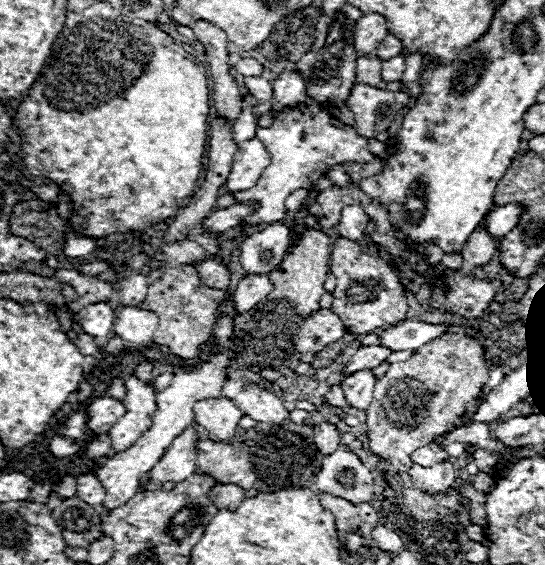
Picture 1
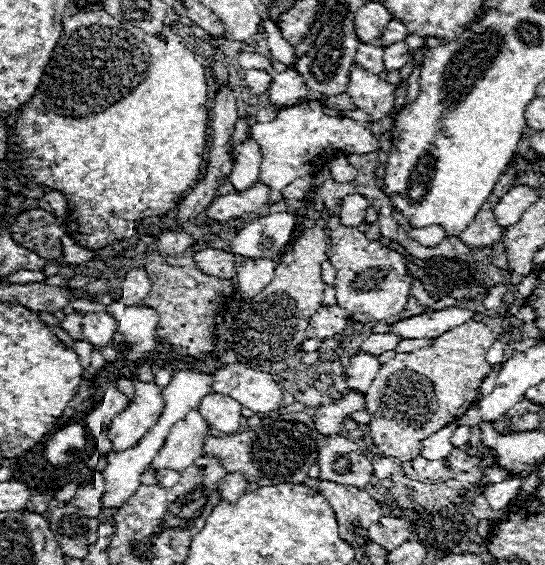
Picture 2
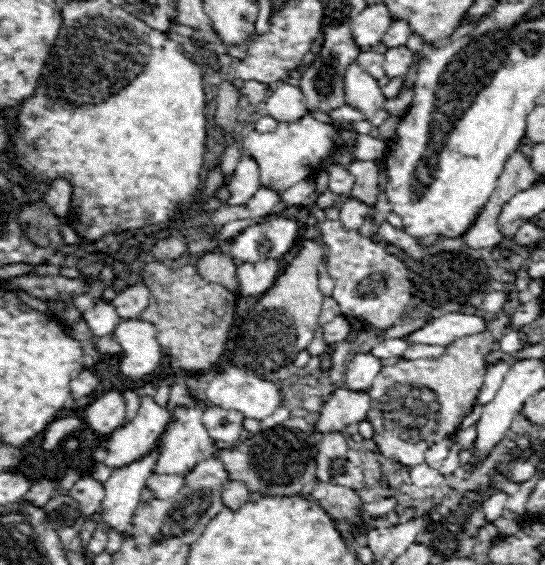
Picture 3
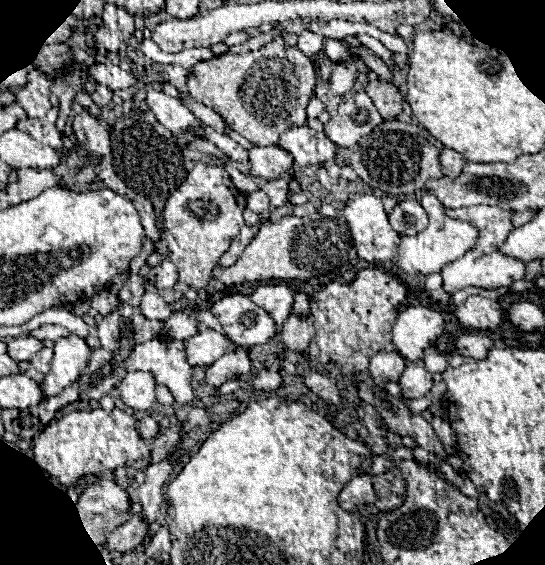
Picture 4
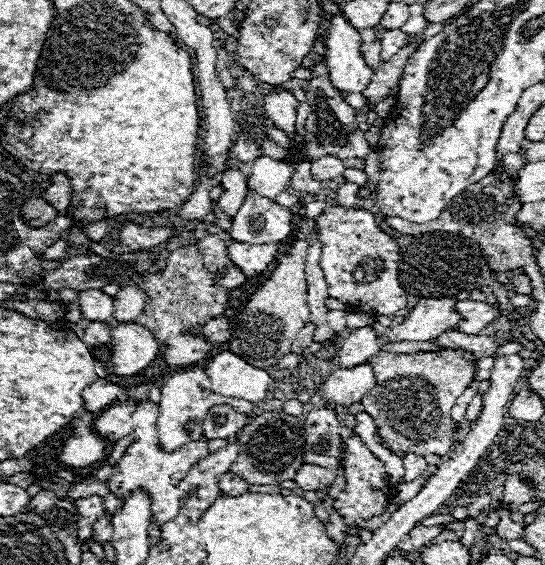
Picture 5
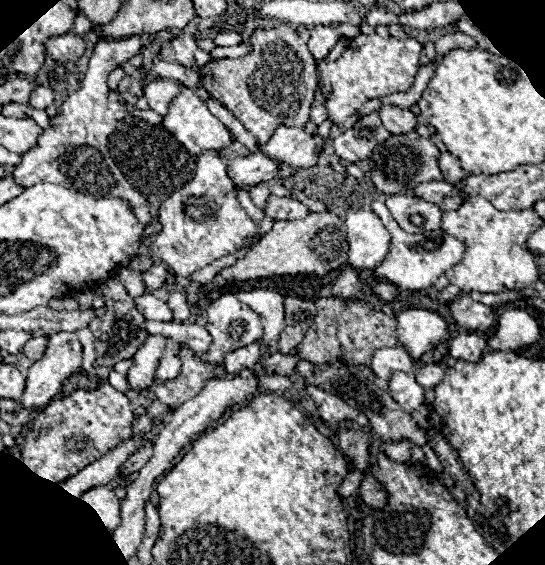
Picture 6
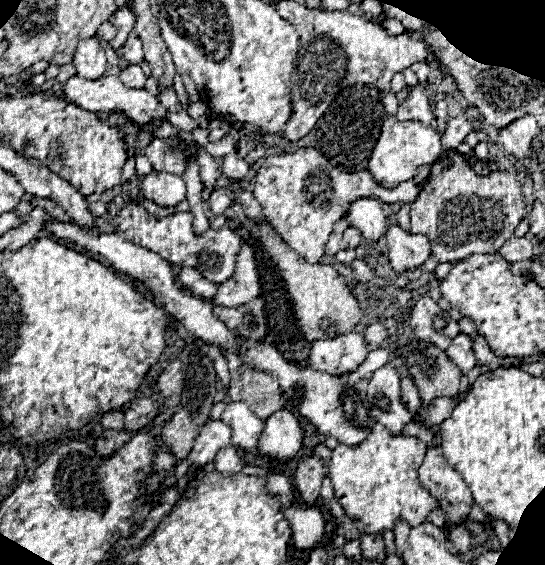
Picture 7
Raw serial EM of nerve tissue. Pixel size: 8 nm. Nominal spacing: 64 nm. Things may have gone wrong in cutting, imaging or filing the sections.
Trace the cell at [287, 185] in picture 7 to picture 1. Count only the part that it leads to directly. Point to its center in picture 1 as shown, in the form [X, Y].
[369, 294]

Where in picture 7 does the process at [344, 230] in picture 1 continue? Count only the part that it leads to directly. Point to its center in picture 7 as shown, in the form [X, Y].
[235, 166]

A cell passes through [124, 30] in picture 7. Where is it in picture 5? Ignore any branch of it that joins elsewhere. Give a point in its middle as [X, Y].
[439, 9]

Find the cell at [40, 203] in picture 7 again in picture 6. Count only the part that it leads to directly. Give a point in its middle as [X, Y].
[133, 463]

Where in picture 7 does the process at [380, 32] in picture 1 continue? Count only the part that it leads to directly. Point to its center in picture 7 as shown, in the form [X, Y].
[91, 58]

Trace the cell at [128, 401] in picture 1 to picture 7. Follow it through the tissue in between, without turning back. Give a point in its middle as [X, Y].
[377, 482]

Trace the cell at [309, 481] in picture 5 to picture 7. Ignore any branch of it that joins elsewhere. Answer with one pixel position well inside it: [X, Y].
[461, 351]

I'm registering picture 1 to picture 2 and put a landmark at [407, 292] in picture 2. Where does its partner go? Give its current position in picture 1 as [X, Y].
[406, 301]

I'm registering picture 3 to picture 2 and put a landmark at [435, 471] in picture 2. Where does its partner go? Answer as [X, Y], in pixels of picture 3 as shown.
[434, 480]

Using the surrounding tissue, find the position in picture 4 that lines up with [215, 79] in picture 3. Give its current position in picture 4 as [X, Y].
[165, 465]

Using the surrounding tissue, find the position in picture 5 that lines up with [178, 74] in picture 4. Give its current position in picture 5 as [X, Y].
[482, 349]

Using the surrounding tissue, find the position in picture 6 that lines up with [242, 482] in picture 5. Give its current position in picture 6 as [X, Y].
[445, 163]

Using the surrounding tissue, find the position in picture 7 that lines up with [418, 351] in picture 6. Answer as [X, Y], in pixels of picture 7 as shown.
[254, 442]

